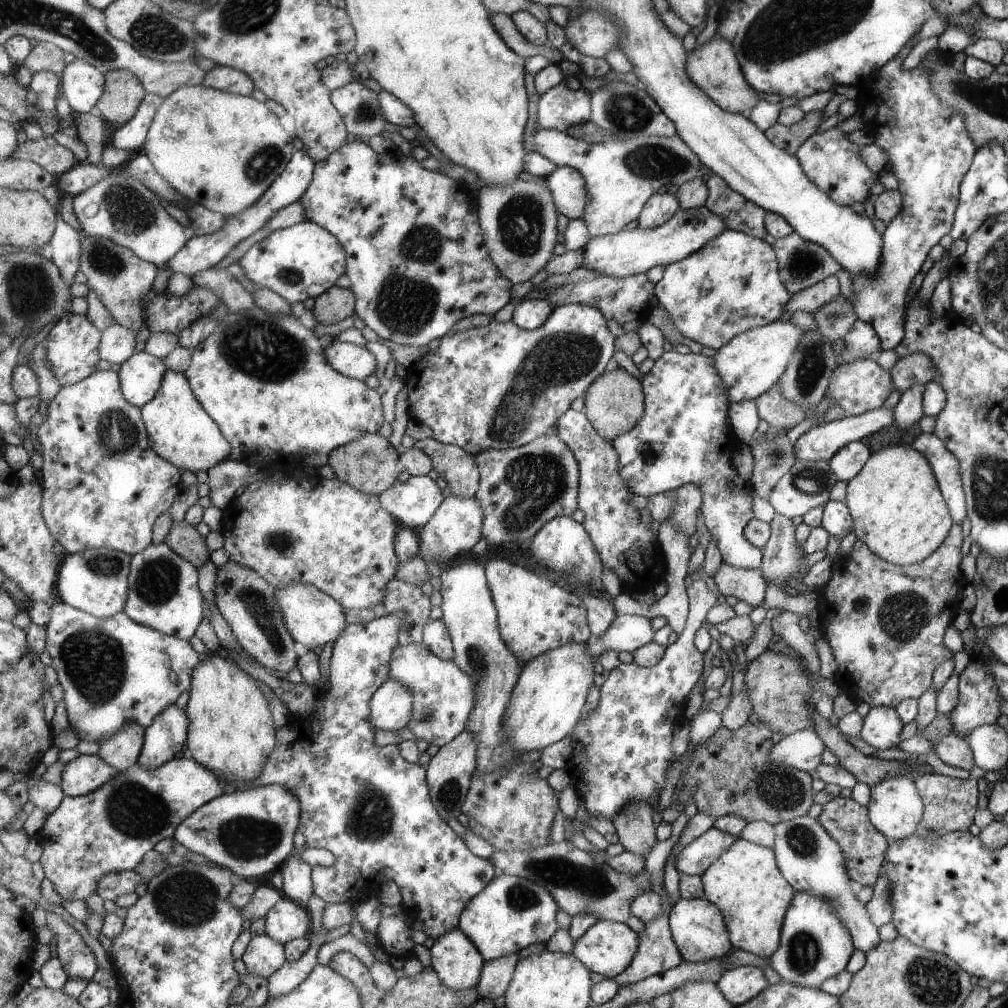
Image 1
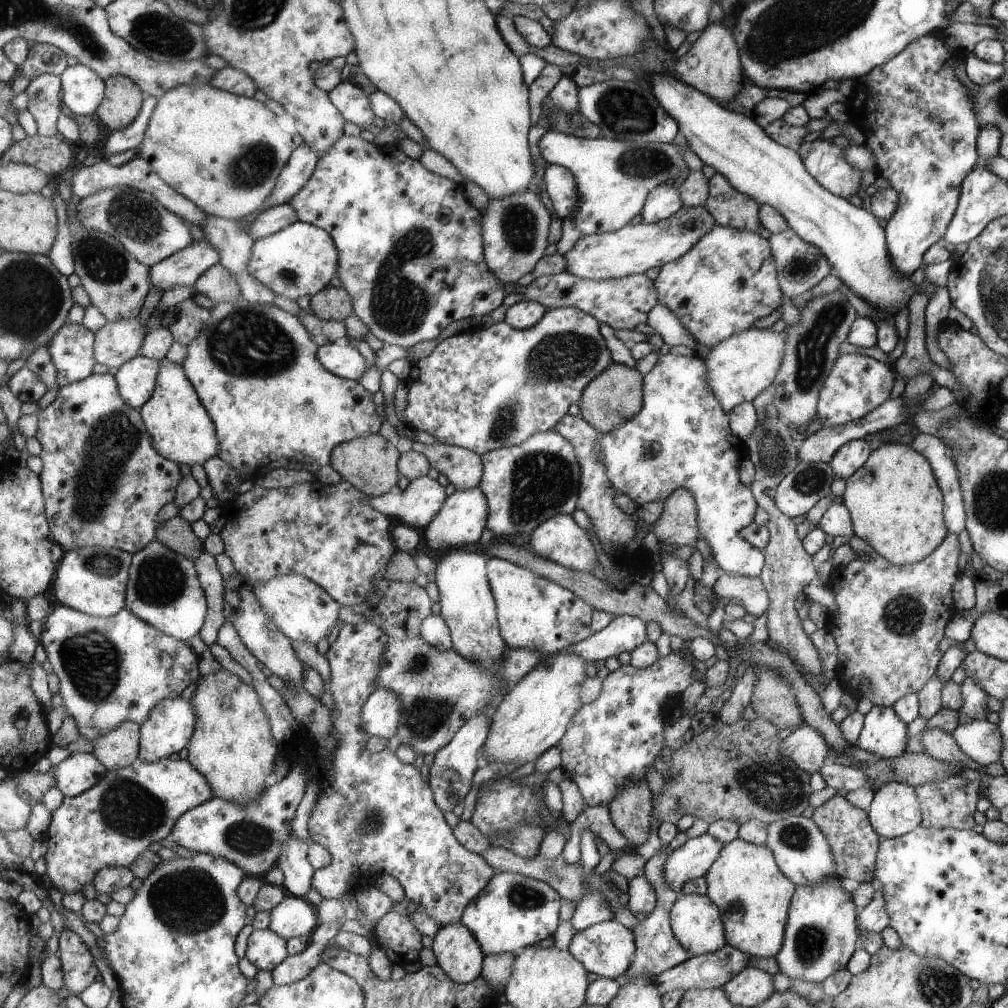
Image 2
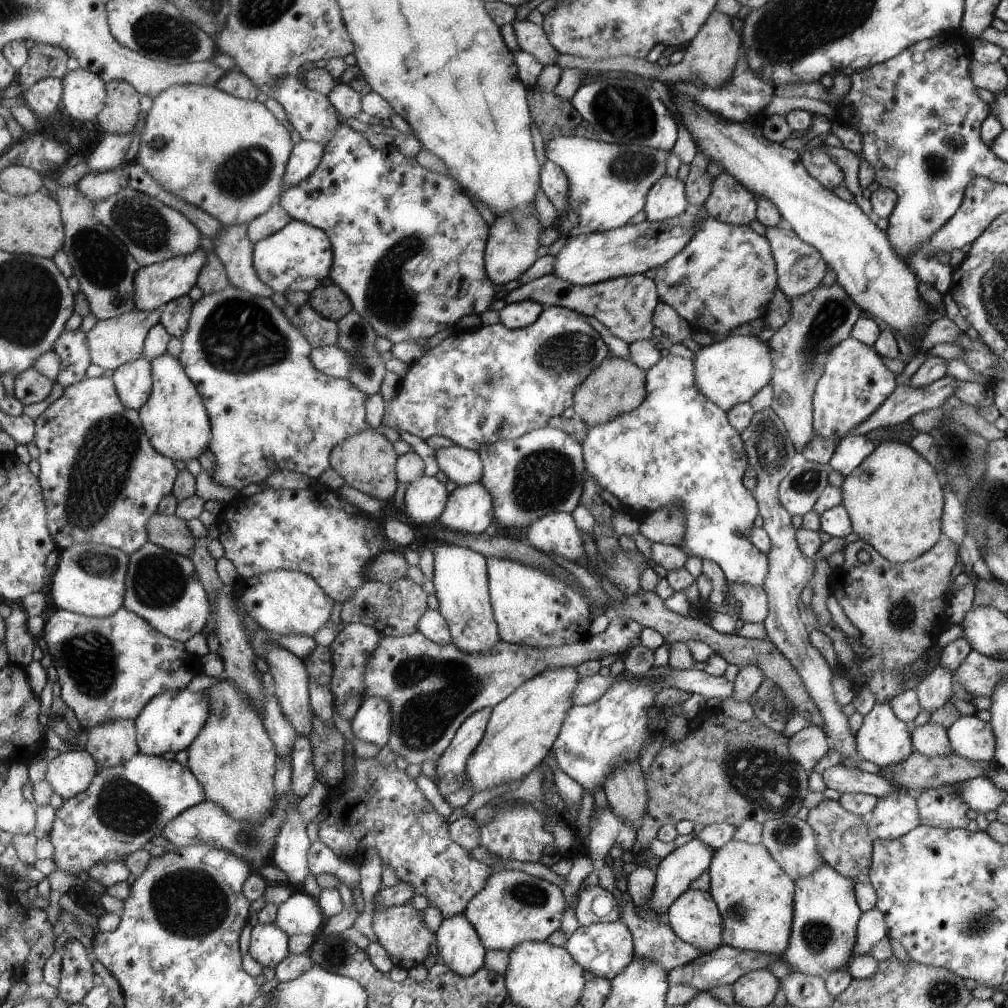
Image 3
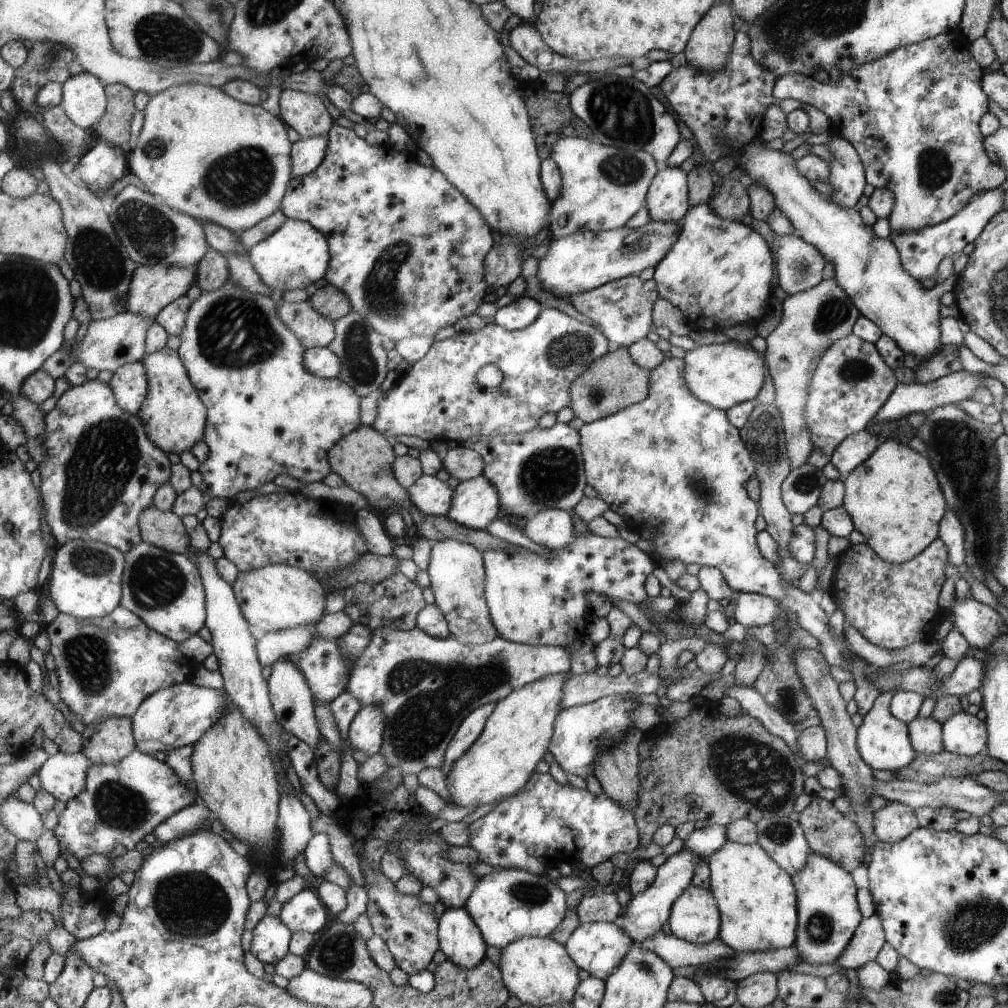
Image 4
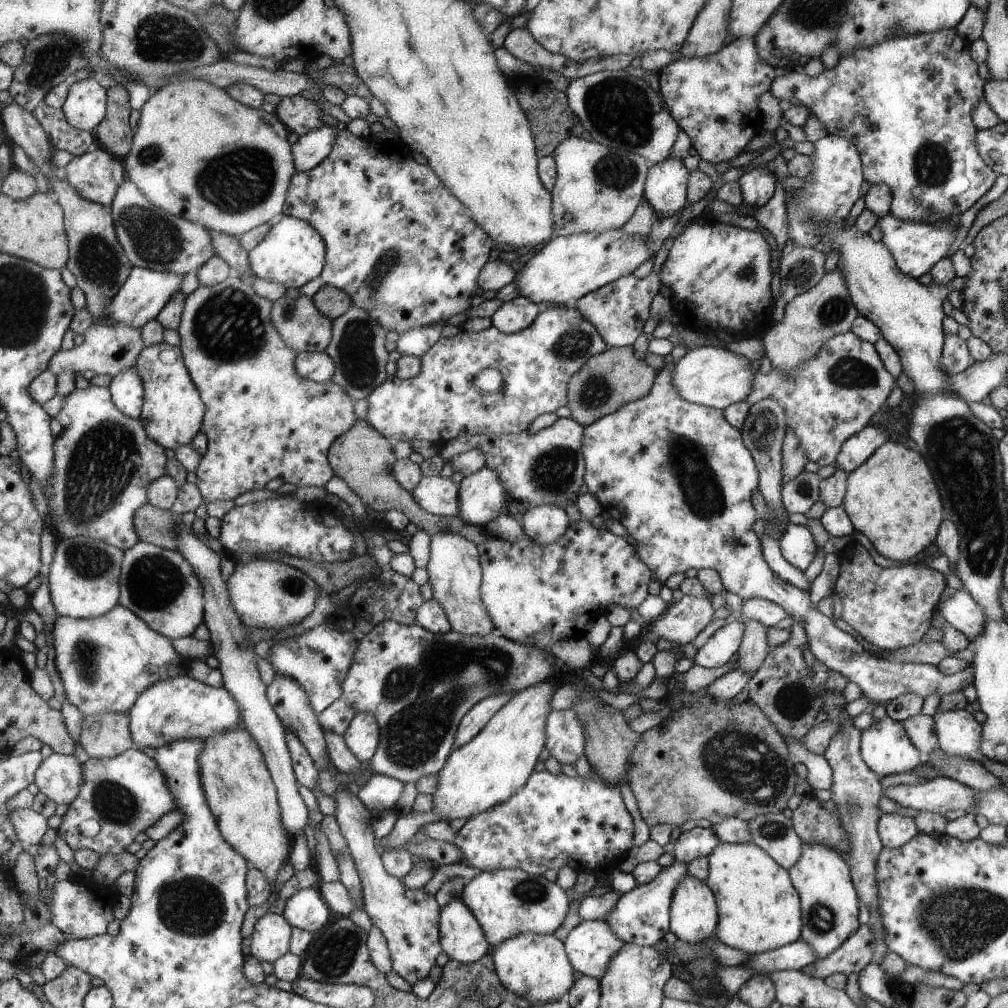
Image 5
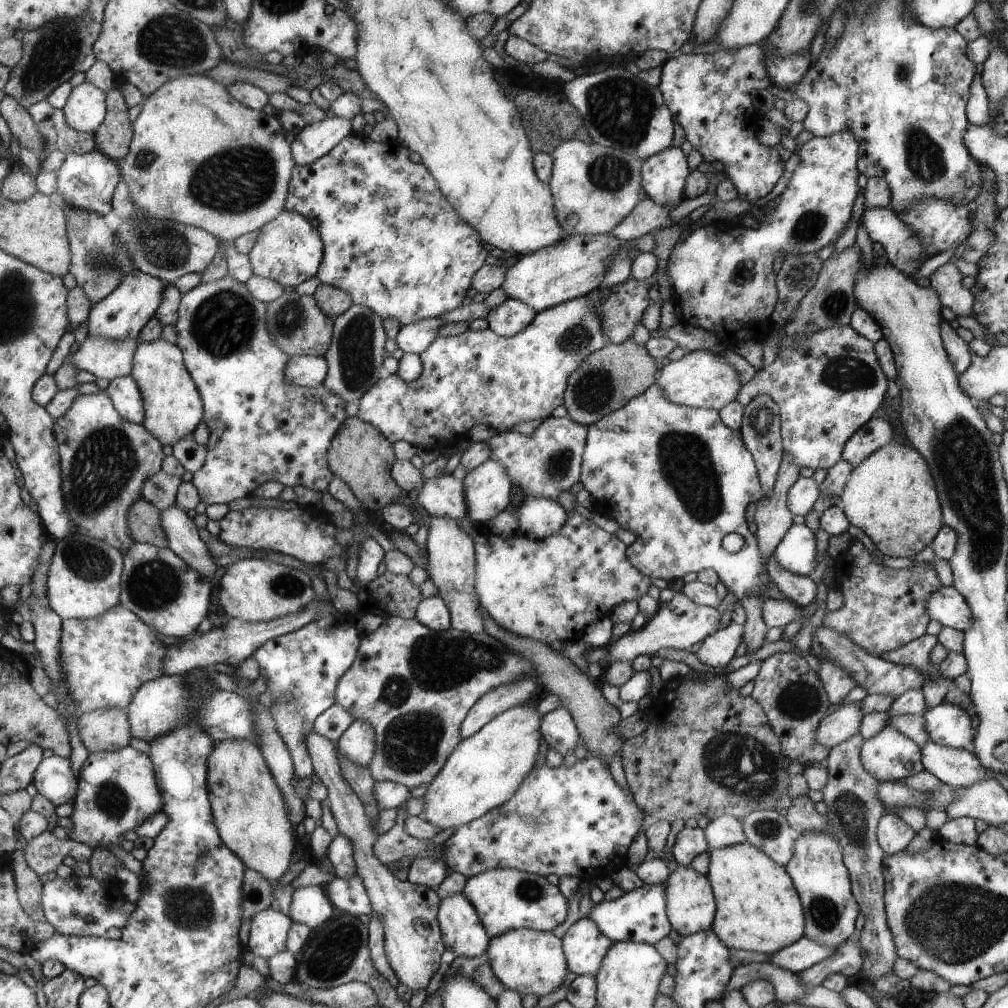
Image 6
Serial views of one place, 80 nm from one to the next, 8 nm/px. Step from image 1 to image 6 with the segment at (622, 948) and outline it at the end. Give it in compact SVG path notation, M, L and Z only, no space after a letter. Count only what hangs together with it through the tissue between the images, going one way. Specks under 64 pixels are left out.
M580 918L567 928L563 936L567 972L594 976L611 944L613 942L598 930L595 922Z

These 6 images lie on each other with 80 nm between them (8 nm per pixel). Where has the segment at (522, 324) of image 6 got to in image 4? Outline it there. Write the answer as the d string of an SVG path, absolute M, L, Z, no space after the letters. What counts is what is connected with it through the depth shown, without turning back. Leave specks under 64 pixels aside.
M521 297L514 303L501 306L495 315L495 322L510 331L516 331L529 326L537 320L543 305L531 297Z

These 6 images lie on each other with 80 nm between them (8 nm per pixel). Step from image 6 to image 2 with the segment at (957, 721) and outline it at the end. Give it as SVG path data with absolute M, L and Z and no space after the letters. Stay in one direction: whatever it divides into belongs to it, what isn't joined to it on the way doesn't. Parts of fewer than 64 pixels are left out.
M971 720L965 724L957 724L951 738L957 748L969 756L979 766L999 762L1001 738L995 724L983 720Z

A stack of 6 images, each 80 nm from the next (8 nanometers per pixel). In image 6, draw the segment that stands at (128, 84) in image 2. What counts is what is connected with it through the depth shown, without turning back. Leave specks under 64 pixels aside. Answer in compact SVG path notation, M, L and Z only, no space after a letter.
M112 88L107 97L107 118L95 133L97 149L121 164L130 154L134 141L134 122L129 118L126 96L119 88Z

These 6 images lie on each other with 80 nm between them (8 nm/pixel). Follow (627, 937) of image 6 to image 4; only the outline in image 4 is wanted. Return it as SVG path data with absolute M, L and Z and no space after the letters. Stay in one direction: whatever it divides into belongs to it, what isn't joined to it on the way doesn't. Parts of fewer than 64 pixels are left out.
M679 850L676 854L668 858L656 868L654 882L651 882L645 890L637 894L629 894L629 899L625 906L620 906L619 916L616 925L621 927L633 944L643 942L645 938L653 938L661 930L661 926L670 918L670 907L678 899L679 894L687 889L693 882L695 866L698 866L699 856L695 856L689 850Z

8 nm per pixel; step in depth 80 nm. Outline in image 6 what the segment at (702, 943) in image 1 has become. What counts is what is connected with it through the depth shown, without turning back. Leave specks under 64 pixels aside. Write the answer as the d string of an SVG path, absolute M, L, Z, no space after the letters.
M677 865L665 880L666 915L669 916L670 928L682 936L689 936L701 930L711 929L717 913L713 888L705 875L699 874L690 865Z

